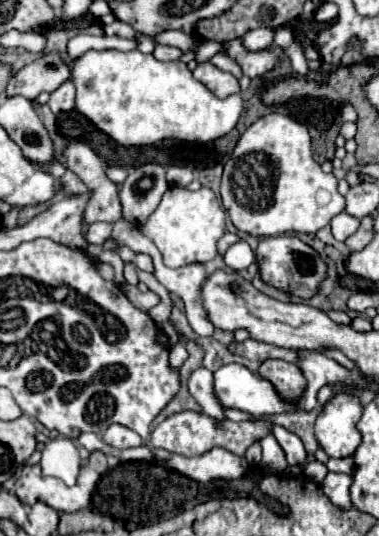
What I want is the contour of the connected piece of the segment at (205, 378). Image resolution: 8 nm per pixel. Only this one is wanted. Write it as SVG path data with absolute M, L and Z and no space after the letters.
M207 368L193 370L193 374L189 376L189 392L201 404L207 416L211 416L217 422L225 420L225 412L221 406L217 406L213 396L213 372L209 372Z

